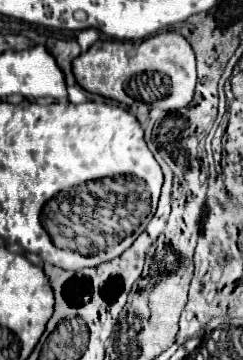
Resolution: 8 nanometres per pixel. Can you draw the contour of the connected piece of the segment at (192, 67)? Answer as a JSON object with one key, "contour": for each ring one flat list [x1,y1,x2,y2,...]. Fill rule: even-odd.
{"contour":[[158,33,144,41,96,41,72,61,72,73,80,87,128,107,148,105,162,111,186,107,196,87,196,61,190,43,178,33],[110,71,110,77,108,77]]}

